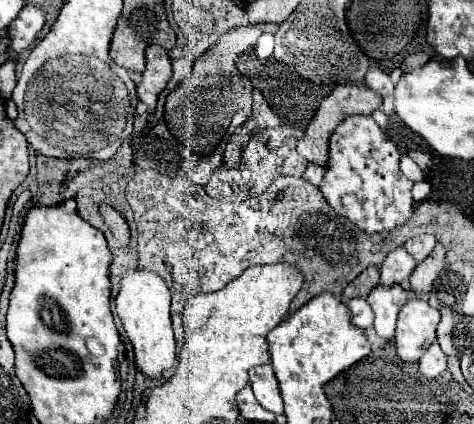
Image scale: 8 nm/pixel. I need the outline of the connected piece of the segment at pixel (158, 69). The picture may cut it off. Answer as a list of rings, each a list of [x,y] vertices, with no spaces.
[[[150,45],[146,49],[146,69],[142,73],[142,83],[138,85],[138,99],[148,105],[150,113],[154,113],[156,99],[160,91],[168,85],[170,77],[172,77],[172,63],[168,51],[158,45]]]

